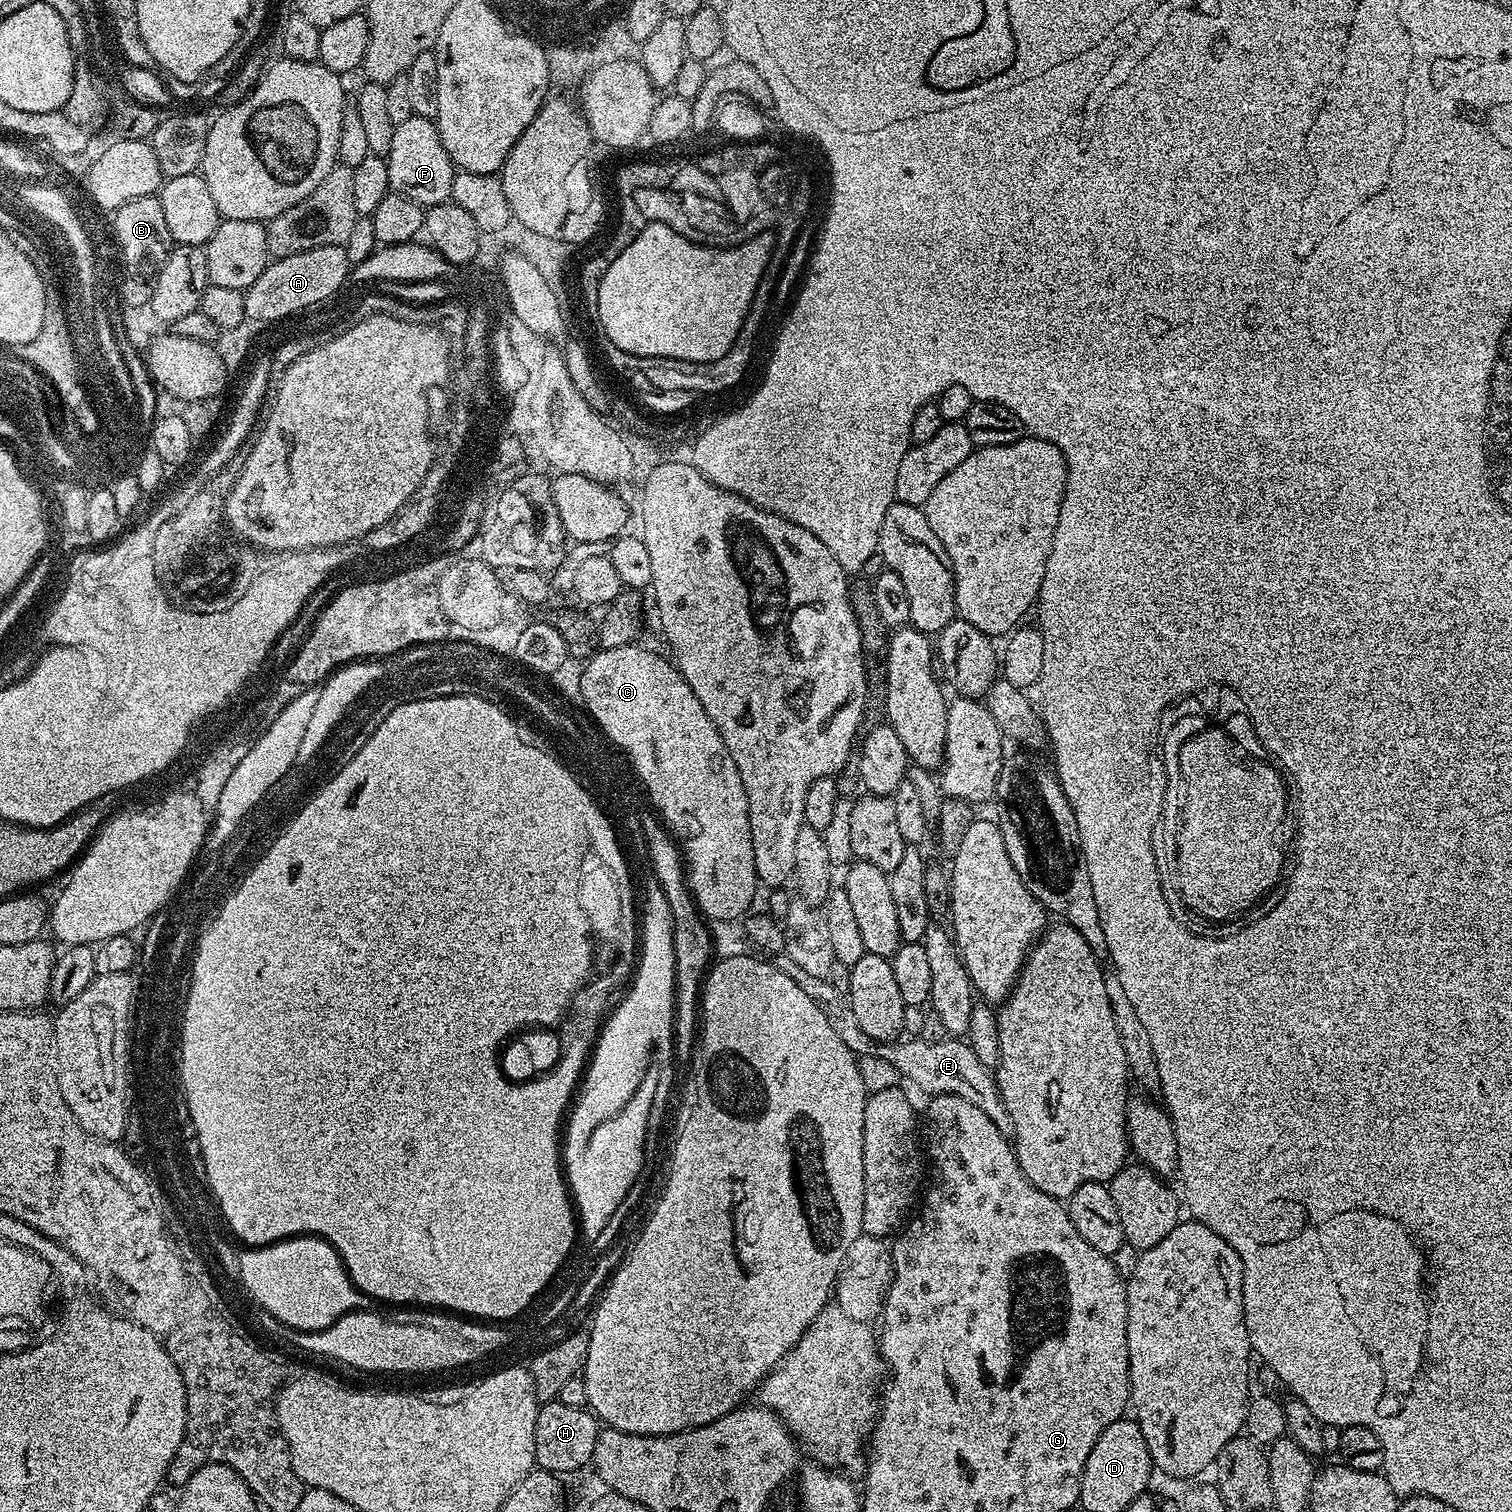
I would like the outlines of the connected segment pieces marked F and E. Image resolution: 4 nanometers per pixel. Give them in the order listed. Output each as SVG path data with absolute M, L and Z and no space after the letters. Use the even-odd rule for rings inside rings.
M413 114L406 118L406 122L397 124L394 130L394 143L390 145L390 154L386 158L388 161L388 183L391 191L399 192L400 195L410 198L421 206L431 206L433 204L445 203L452 194L452 178L454 175L454 165L452 159L446 154L442 146L440 131L436 128L435 119L428 120L421 114Z
M900 1038L895 1042L884 1042L879 1045L879 1056L886 1058L890 1066L900 1071L905 1081L909 1080L916 1088L928 1092L933 1096L957 1096L966 1098L966 1102L978 1106L990 1122L998 1126L1003 1136L1011 1137L1013 1123L1006 1114L1006 1106L1000 1097L1000 1091L996 1085L996 1077L982 1062L978 1062L974 1050L960 1038L945 1038L938 1041L924 1041L919 1038Z

